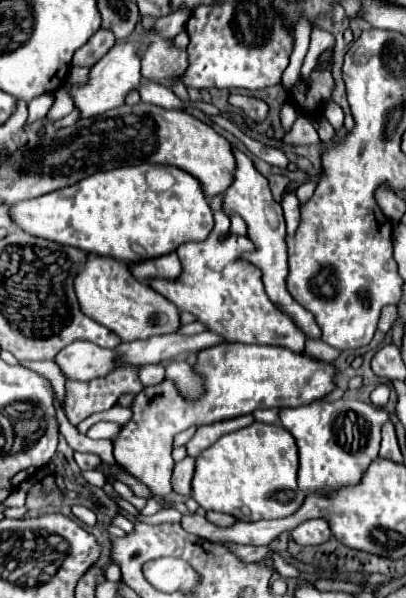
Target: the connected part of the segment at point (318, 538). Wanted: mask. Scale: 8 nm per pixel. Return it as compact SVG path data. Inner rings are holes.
M308 520L304 524L300 524L298 528L292 530L292 538L302 544L302 546L312 546L312 544L322 544L326 540L330 540L332 532L328 528L326 520Z

